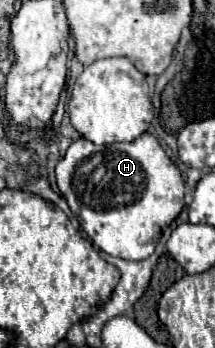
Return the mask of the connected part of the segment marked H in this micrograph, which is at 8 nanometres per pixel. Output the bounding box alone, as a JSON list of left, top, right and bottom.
[56,132,186,260]

